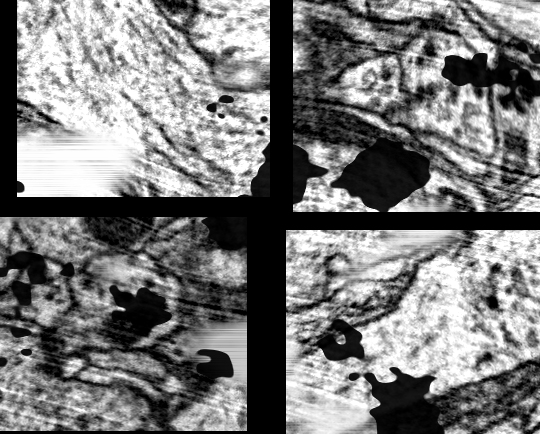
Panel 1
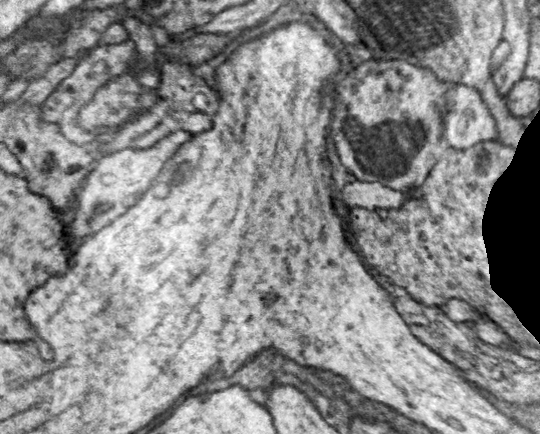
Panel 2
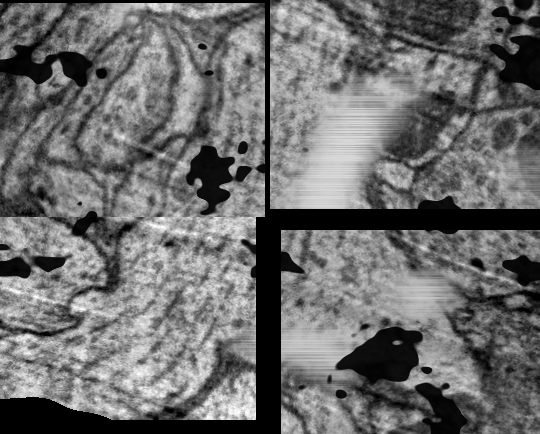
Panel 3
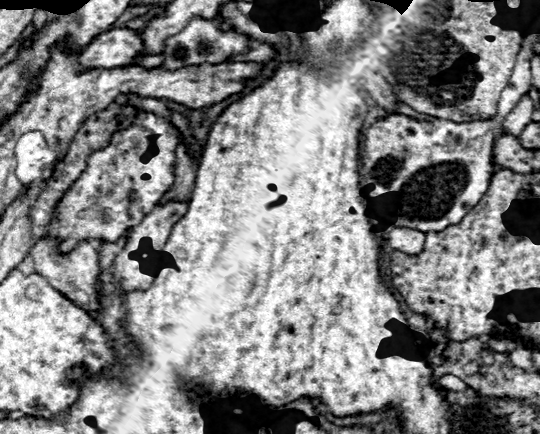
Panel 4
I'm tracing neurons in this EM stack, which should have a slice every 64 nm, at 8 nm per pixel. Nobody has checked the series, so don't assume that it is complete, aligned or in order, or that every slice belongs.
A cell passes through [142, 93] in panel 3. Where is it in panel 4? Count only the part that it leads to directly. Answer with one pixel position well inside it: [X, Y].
[123, 182]

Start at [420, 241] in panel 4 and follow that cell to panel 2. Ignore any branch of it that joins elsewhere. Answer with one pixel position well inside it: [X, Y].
[360, 194]

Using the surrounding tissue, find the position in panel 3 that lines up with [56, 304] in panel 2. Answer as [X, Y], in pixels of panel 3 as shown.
[99, 305]

